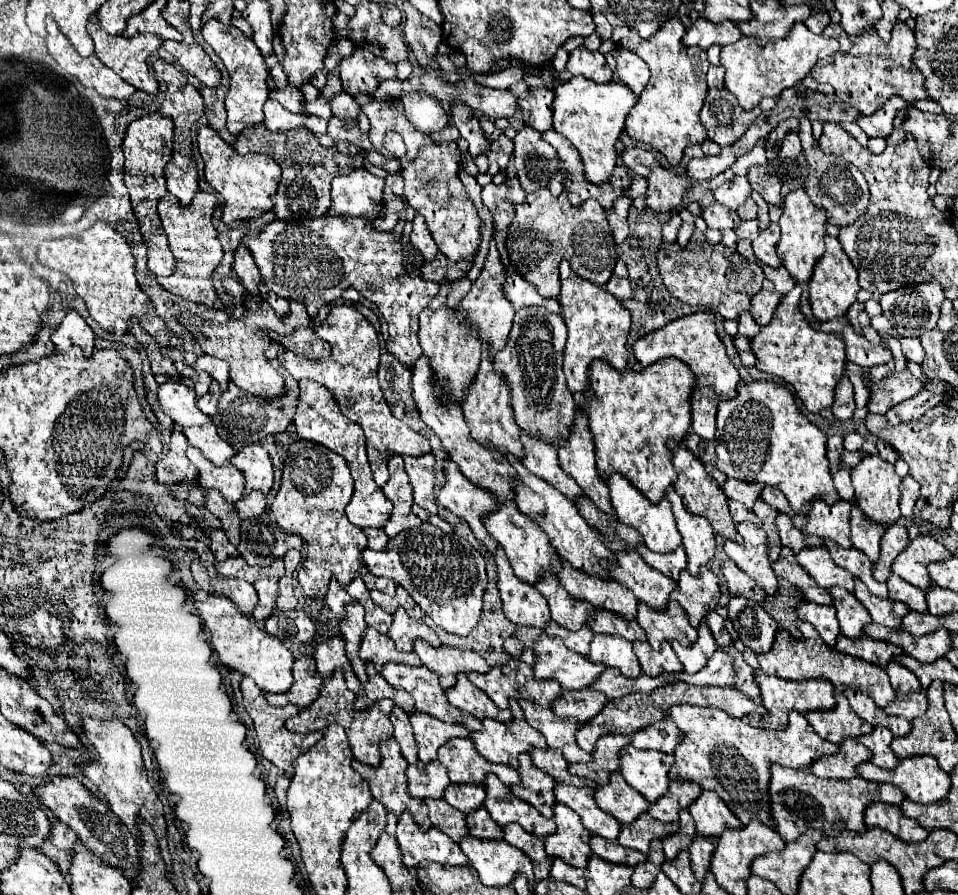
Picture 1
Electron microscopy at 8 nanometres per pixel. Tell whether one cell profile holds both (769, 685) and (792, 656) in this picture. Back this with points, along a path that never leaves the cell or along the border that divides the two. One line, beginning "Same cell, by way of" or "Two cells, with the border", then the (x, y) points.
Two cells, with the border (759, 669), (764, 674), (777, 676), (784, 680), (798, 681), (822, 677), (829, 680), (829, 683), (832, 683), (833, 687), (835, 687)

